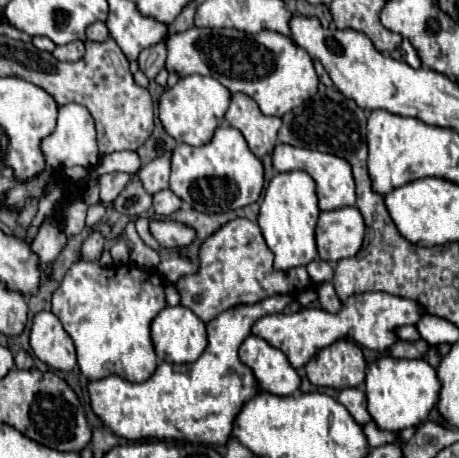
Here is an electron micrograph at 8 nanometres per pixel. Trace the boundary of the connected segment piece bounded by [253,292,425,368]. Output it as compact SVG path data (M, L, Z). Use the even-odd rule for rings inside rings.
M365 292L345 300L343 308L337 314L331 314L321 308L303 308L295 314L263 316L253 326L253 334L261 336L275 348L283 350L289 362L293 364L293 368L303 368L315 352L319 352L325 346L331 346L341 338L349 338L359 346L375 350L379 354L389 354L389 348L399 340L393 330L405 324L419 322L423 314L425 308L417 300L409 300L385 292Z

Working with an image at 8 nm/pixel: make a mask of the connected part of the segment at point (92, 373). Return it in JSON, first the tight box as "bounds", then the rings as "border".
{"bounds":[53,262,167,382],"border":[[[75,262],[57,292],[53,294],[53,314],[61,320],[77,348],[77,362],[87,380],[121,376],[127,382],[145,382],[157,368],[157,356],[151,342],[151,322],[167,306],[165,284],[157,272],[145,272],[137,266],[103,268],[97,262]]]}

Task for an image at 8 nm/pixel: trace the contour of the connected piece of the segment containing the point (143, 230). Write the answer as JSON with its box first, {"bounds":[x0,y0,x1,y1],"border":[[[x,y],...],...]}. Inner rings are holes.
{"bounds":[135,216,161,252],"border":[[[139,216],[135,225],[137,234],[141,236],[141,240],[143,240],[147,246],[151,246],[155,252],[159,252],[159,250],[161,250],[161,246],[157,244],[157,240],[155,240],[155,238],[151,236],[151,232],[149,232],[149,218],[147,218],[147,216]]]}

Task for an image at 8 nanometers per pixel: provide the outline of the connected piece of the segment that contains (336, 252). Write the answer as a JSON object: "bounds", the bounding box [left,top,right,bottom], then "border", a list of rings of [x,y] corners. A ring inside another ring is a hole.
{"bounds":[317,208,365,262],"border":[[[357,208],[321,212],[317,224],[317,248],[325,262],[339,262],[359,252],[365,236],[363,216]]]}

